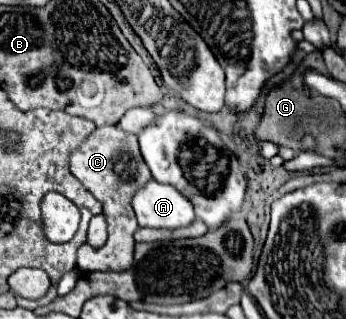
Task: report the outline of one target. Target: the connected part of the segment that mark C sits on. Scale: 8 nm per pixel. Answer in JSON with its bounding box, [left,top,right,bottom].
[71,125,151,271]

